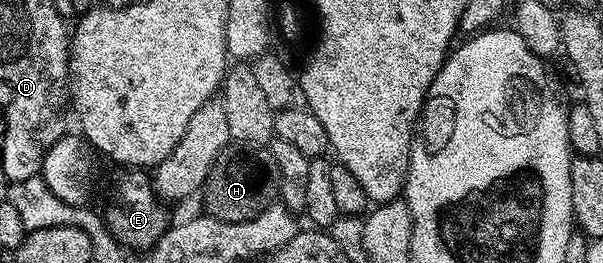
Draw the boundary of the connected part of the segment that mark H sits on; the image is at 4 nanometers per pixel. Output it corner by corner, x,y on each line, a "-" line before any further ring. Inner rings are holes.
228,144
217,156
201,197
208,215
219,222
244,222
253,220
265,208
276,205
279,197
279,172
277,164
266,153
254,154
254,149
243,144

